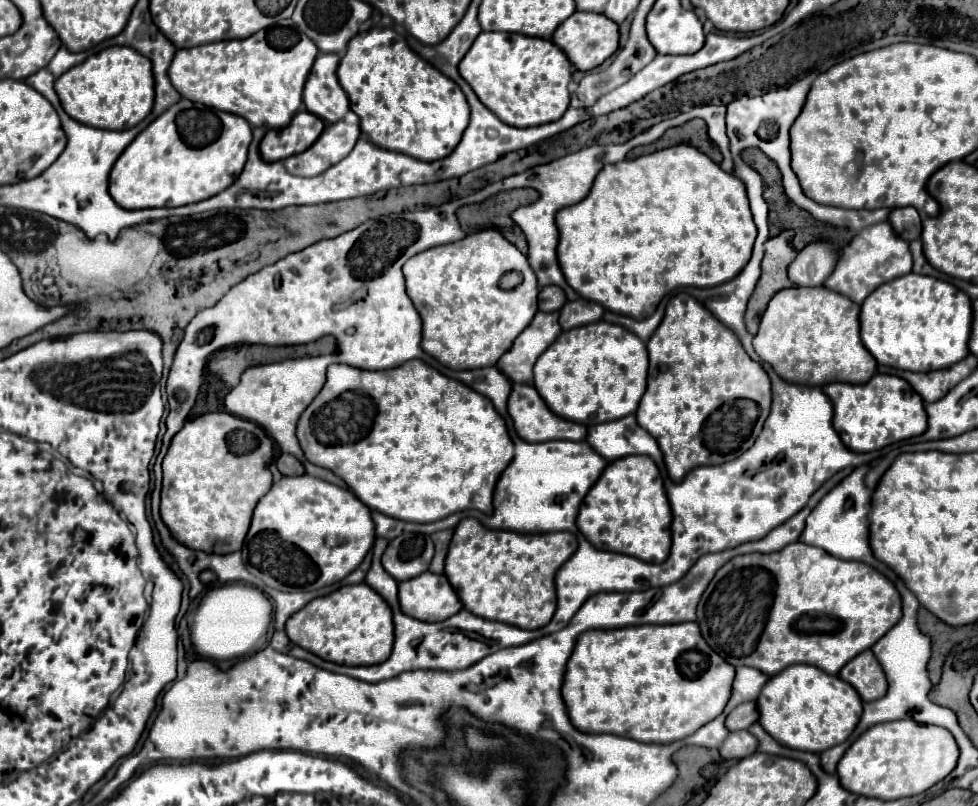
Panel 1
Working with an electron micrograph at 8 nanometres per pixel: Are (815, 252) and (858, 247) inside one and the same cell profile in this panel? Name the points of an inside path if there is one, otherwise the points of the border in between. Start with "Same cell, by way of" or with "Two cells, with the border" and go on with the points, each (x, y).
Two cells, with the border (823, 286), (824, 281), (828, 278), (828, 275), (832, 273), (832, 271), (835, 269), (838, 251)

